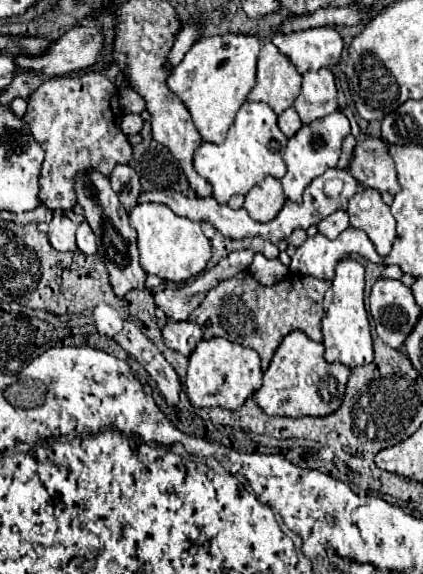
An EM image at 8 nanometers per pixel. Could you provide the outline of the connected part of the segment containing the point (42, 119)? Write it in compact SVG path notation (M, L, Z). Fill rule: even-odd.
M74 73L48 79L30 95L24 119L46 153L40 175L40 197L48 209L68 211L76 205L74 173L78 169L98 169L110 175L114 165L130 161L132 147L122 129L118 129L118 121L122 119L118 89L104 73Z

